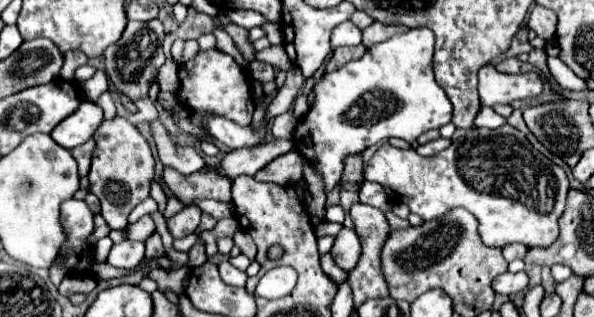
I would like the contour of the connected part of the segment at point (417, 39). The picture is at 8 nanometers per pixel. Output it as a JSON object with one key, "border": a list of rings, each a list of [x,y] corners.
{"border":[[[414,28],[370,46],[362,58],[324,74],[316,82],[316,102],[298,122],[310,130],[312,144],[300,144],[300,130],[294,140],[298,152],[322,174],[326,192],[340,182],[344,156],[392,136],[414,142],[420,134],[450,122],[452,104],[434,77],[434,45],[435,36],[429,28]]]}

